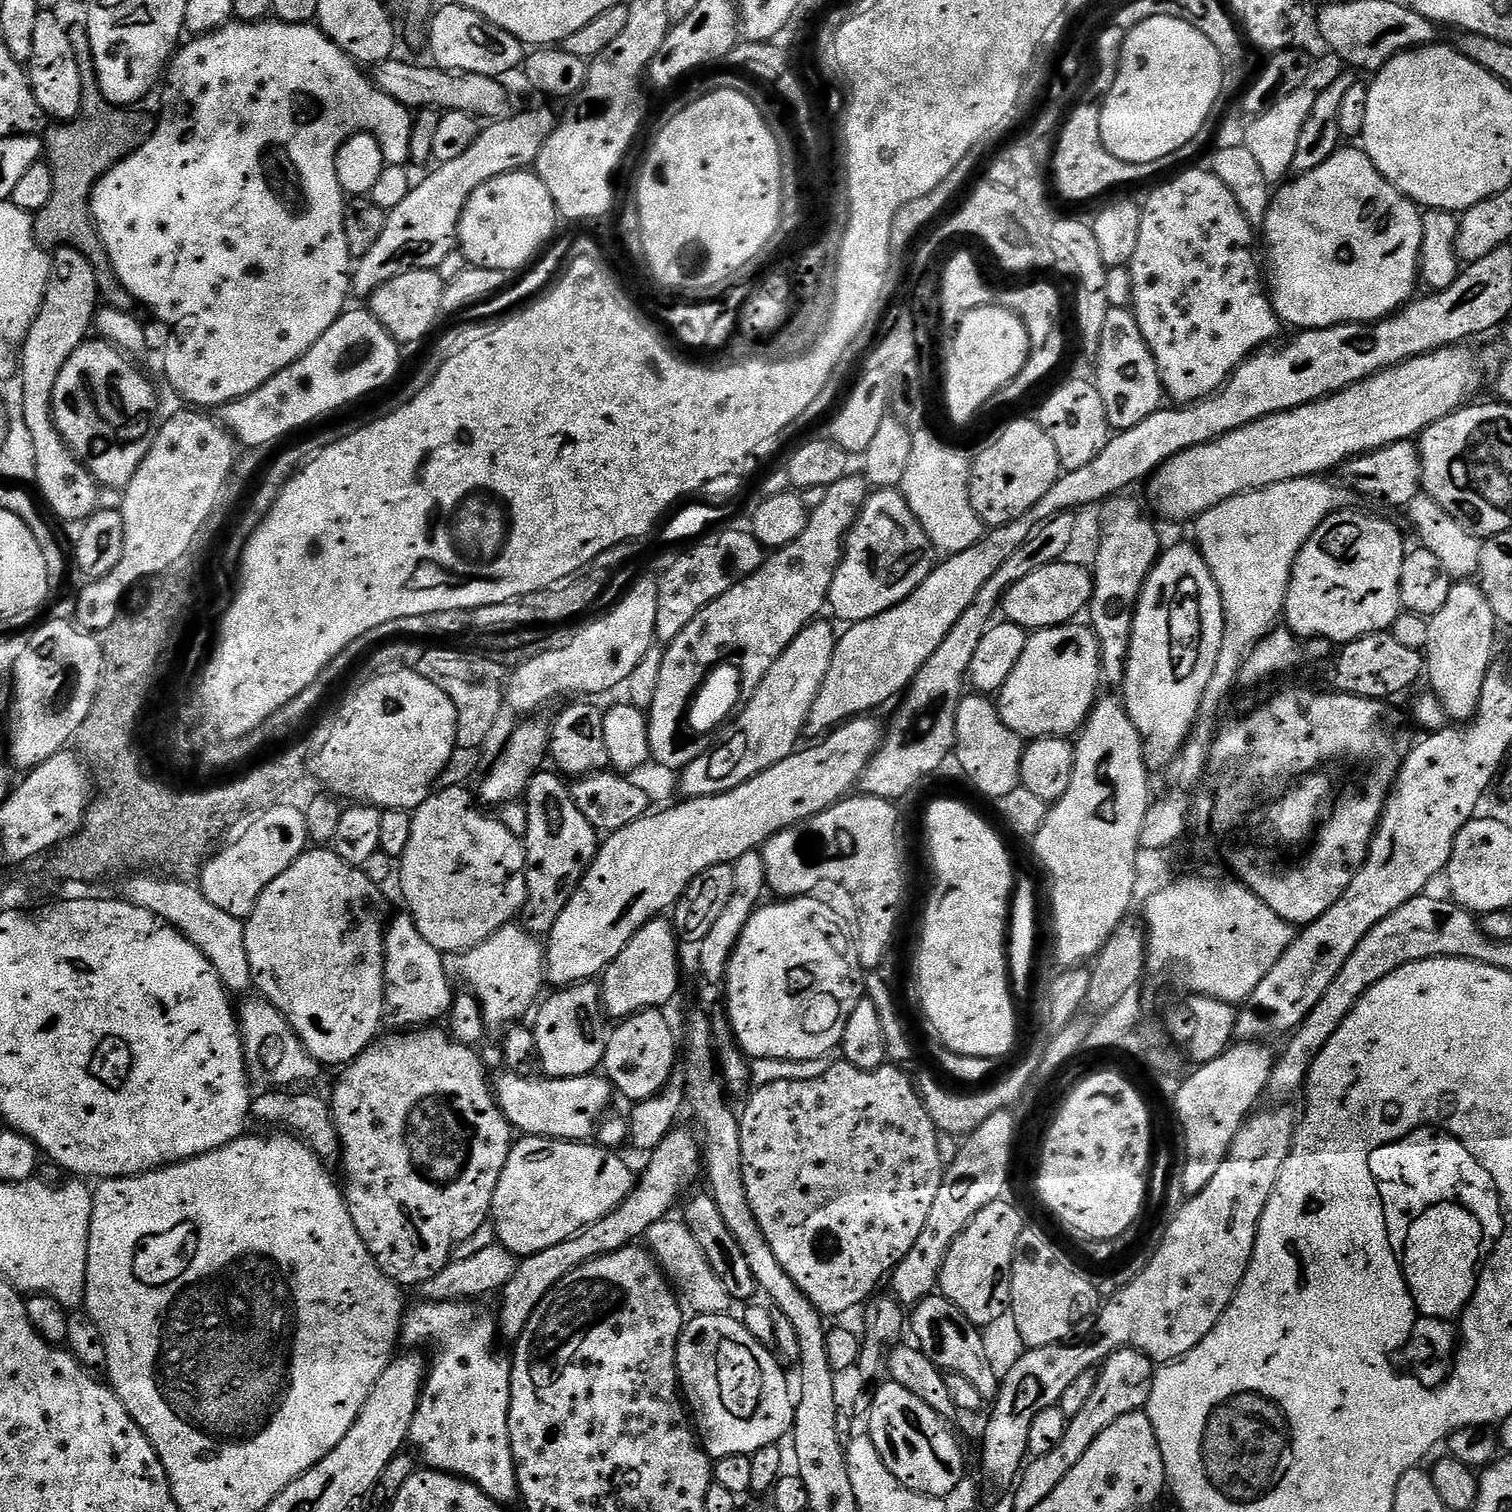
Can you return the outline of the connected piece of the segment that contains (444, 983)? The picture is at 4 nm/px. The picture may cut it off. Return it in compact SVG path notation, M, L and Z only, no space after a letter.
M401 914L387 921L384 933L383 1025L390 1030L408 1030L432 1026L442 1021L452 1009L454 989L448 981L445 957L418 934L412 917Z

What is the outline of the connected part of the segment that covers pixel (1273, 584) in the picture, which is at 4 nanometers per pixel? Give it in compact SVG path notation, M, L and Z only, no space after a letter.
M1320 476L1283 480L1274 486L1231 496L1195 517L1194 543L1206 566L1210 566L1220 591L1224 603L1224 633L1214 674L1210 674L1210 682L1206 682L1206 694L1202 694L1192 732L1178 757L1178 768L1184 771L1186 779L1192 780L1209 771L1208 759L1218 731L1219 708L1231 694L1232 687L1237 687L1240 668L1248 653L1283 617L1292 567L1302 546L1326 517L1351 509L1355 505L1352 503L1358 500L1352 489L1336 484Z

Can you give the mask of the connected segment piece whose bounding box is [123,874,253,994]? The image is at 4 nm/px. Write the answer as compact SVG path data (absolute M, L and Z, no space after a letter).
M132 874L127 880L128 885L123 892L127 900L158 914L165 924L171 924L186 939L194 942L194 946L198 946L198 950L206 954L214 970L218 970L229 993L244 992L253 987L250 958L246 958L245 921L226 914L226 910L218 910L214 902L210 902L201 894L199 887L183 880L165 878L160 874Z

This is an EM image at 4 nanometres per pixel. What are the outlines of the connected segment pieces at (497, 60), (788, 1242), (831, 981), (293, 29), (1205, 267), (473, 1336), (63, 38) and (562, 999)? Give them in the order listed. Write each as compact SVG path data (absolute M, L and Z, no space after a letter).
M455 2L445 8L437 7L426 28L428 44L432 47L435 67L446 72L482 74L504 78L511 68L519 69L526 59L525 45L514 34L494 26L474 10L466 10Z
M833 1062L830 1070L818 1078L805 1080L779 1080L769 1084L761 1084L756 1093L748 1100L740 1118L740 1145L742 1146L742 1178L746 1186L746 1198L750 1198L750 1210L754 1210L754 1218L758 1218L758 1226L762 1226L762 1234L766 1234L766 1242L770 1242L770 1250L774 1250L774 1258L782 1262L782 1270L794 1278L794 1282L810 1298L810 1302L825 1317L840 1316L851 1308L859 1309L877 1291L880 1279L887 1277L906 1254L910 1254L910 1246L918 1242L918 1234L922 1234L922 1225L930 1214L930 1206L938 1195L938 1186L942 1186L946 1165L938 1154L938 1131L930 1114L924 1108L921 1093L914 1087L914 1080L903 1072L903 1067L892 1062L885 1062L881 1068L867 1072L847 1062Z
M815 895L797 896L795 898L780 898L775 902L777 904L761 903L756 912L748 919L742 934L738 938L736 948L732 952L732 957L728 963L728 972L724 975L722 991L724 991L724 1000L728 1003L728 1012L726 1019L732 1028L732 1035L736 1037L736 1042L740 1046L740 1051L745 1057L752 1060L761 1060L770 1058L771 1060L809 1060L826 1056L841 1047L846 1022L850 1014L854 1014L854 1006L862 999L862 985L866 980L865 969L860 966L860 959L856 953L854 936L848 933L848 928L844 925L842 919L834 909L828 904L823 904L820 900L815 900Z
M277 18L252 23L229 22L189 41L173 55L166 69L164 93L160 96L160 121L155 121L148 141L135 148L126 159L117 162L92 187L92 221L122 286L130 290L137 305L144 307L145 304L172 331L172 341L164 348L164 376L169 386L182 399L189 400L192 403L189 405L212 410L208 408L215 409L232 400L241 400L282 369L289 368L312 349L314 342L318 342L318 338L322 338L322 334L326 334L326 330L330 330L345 311L344 303L352 292L354 258L346 246L346 194L338 182L336 155L354 134L369 132L380 141L388 164L407 165L414 116L404 104L399 104L390 98L390 94L376 87L369 77L367 80L365 69L351 60L315 23L284 24Z
M1192 168L1181 176L1173 175L1169 184L1156 188L1148 196L1148 201L1143 201L1140 213L1142 214L1142 226L1138 230L1138 246L1134 246L1132 261L1126 266L1132 279L1132 303L1130 311L1138 322L1138 330L1142 330L1142 338L1146 338L1148 349L1156 363L1156 369L1160 375L1160 387L1166 393L1169 401L1177 405L1193 404L1195 400L1203 400L1205 396L1211 396L1219 392L1228 383L1228 377L1236 371L1239 364L1243 364L1253 352L1261 346L1267 345L1282 329L1282 321L1272 308L1266 284L1260 281L1260 268L1256 265L1256 256L1252 253L1252 232L1254 225L1242 214L1242 206L1234 202L1234 194L1226 190L1226 182L1222 182L1210 170L1204 172L1200 168Z
M425 1298L421 1304L416 1304L407 1309L404 1313L404 1323L400 1326L399 1339L404 1340L408 1344L416 1344L419 1340L436 1340L436 1345L433 1346L432 1360L430 1356L430 1367L426 1372L424 1387L420 1394L420 1400L416 1404L416 1413L408 1427L409 1445L413 1444L416 1447L415 1455L425 1460L427 1467L434 1472L447 1472L450 1476L459 1476L461 1480L468 1480L474 1486L478 1486L492 1500L496 1500L499 1504L508 1506L518 1496L516 1486L516 1467L514 1466L514 1458L512 1457L512 1447L510 1446L510 1430L508 1429L508 1415L510 1414L510 1402L512 1401L512 1361L506 1355L496 1352L496 1340L498 1341L498 1320L495 1315L492 1316L484 1308L475 1308L475 1303L463 1300L434 1300Z
M41 9L34 22L33 47L26 65L26 71L34 90L38 104L42 106L47 117L55 121L67 122L80 114L83 100L80 64L70 43L67 25L56 16L53 9Z
M585 982L570 984L553 992L556 993L548 1001L545 999L534 1012L536 1053L541 1069L551 1079L591 1075L604 1061L608 1037L606 1028L604 1032L606 1013L601 989L595 983Z

